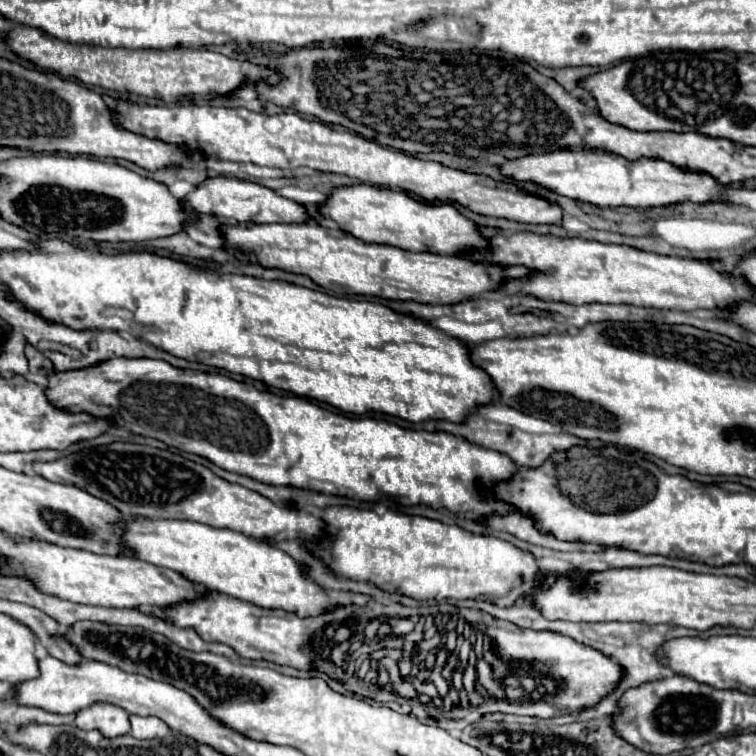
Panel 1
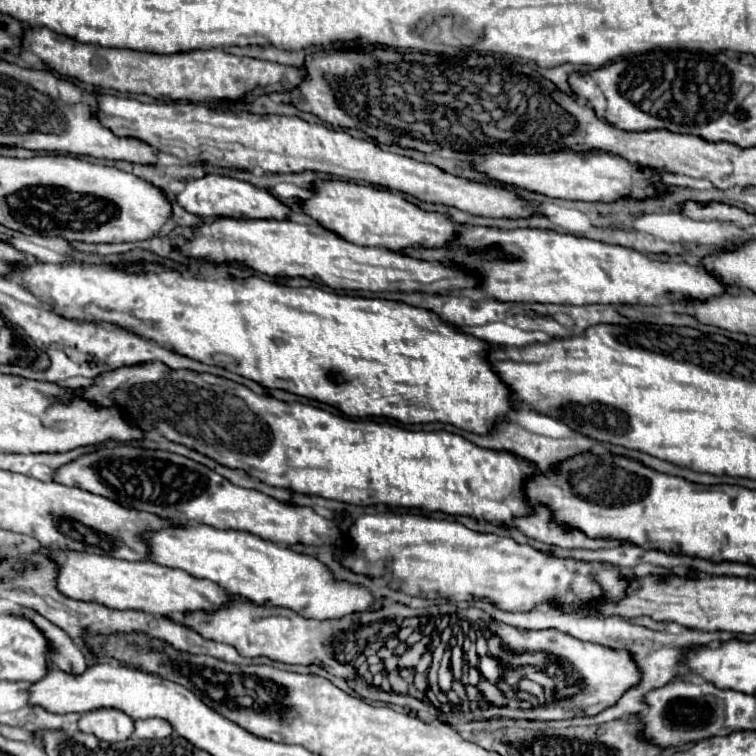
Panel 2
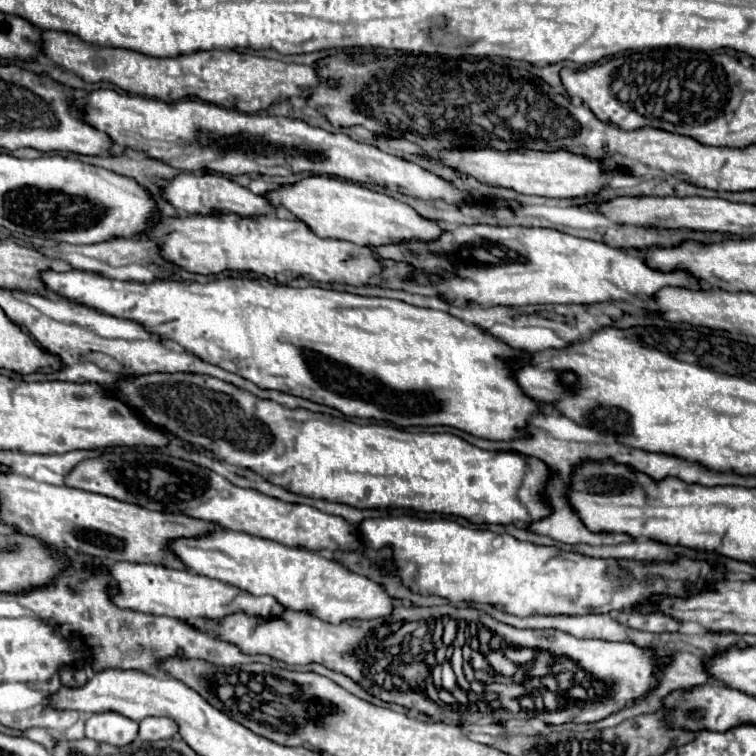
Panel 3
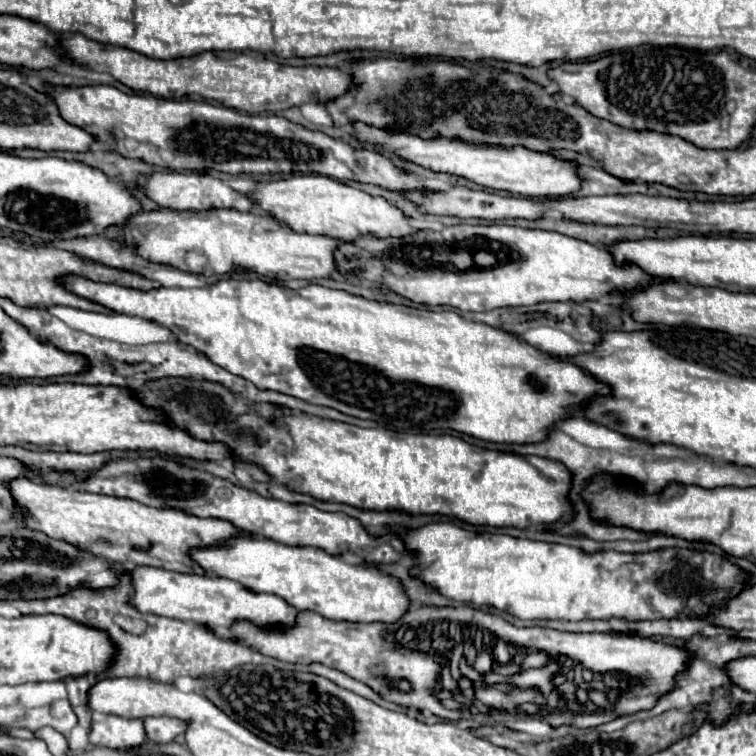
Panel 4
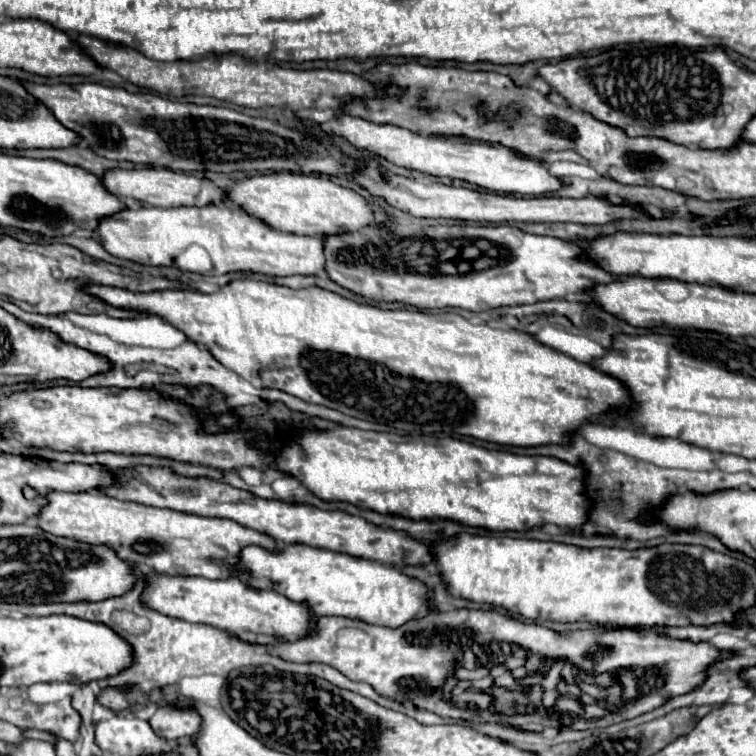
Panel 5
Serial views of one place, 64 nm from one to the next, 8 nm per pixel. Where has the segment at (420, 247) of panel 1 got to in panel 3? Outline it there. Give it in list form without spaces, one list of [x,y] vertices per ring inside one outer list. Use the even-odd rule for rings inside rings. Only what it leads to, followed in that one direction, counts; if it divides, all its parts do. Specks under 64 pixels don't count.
[[[306,176],[294,184],[268,190],[264,194],[270,206],[286,208],[296,220],[304,222],[316,236],[348,240],[358,246],[378,246],[402,240],[434,240],[442,232],[432,220],[420,218],[410,206],[372,192],[364,186],[330,176]]]

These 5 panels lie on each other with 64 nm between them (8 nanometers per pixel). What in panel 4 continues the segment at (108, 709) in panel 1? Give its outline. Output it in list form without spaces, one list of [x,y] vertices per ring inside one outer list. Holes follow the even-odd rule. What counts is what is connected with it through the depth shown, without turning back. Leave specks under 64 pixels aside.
[[[108,716],[104,722],[94,722],[92,732],[88,734],[90,744],[112,748],[112,750],[130,750],[148,742],[144,722],[136,718]]]

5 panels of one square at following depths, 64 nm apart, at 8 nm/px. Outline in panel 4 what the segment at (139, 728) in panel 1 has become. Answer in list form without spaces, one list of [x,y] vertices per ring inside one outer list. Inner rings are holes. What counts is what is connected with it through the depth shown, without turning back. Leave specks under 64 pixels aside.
[[[148,716],[148,718],[144,718],[144,726],[146,726],[146,734],[152,742],[170,744],[170,742],[174,742],[176,736],[186,732],[188,722],[184,722],[180,718],[170,718],[170,716]]]

